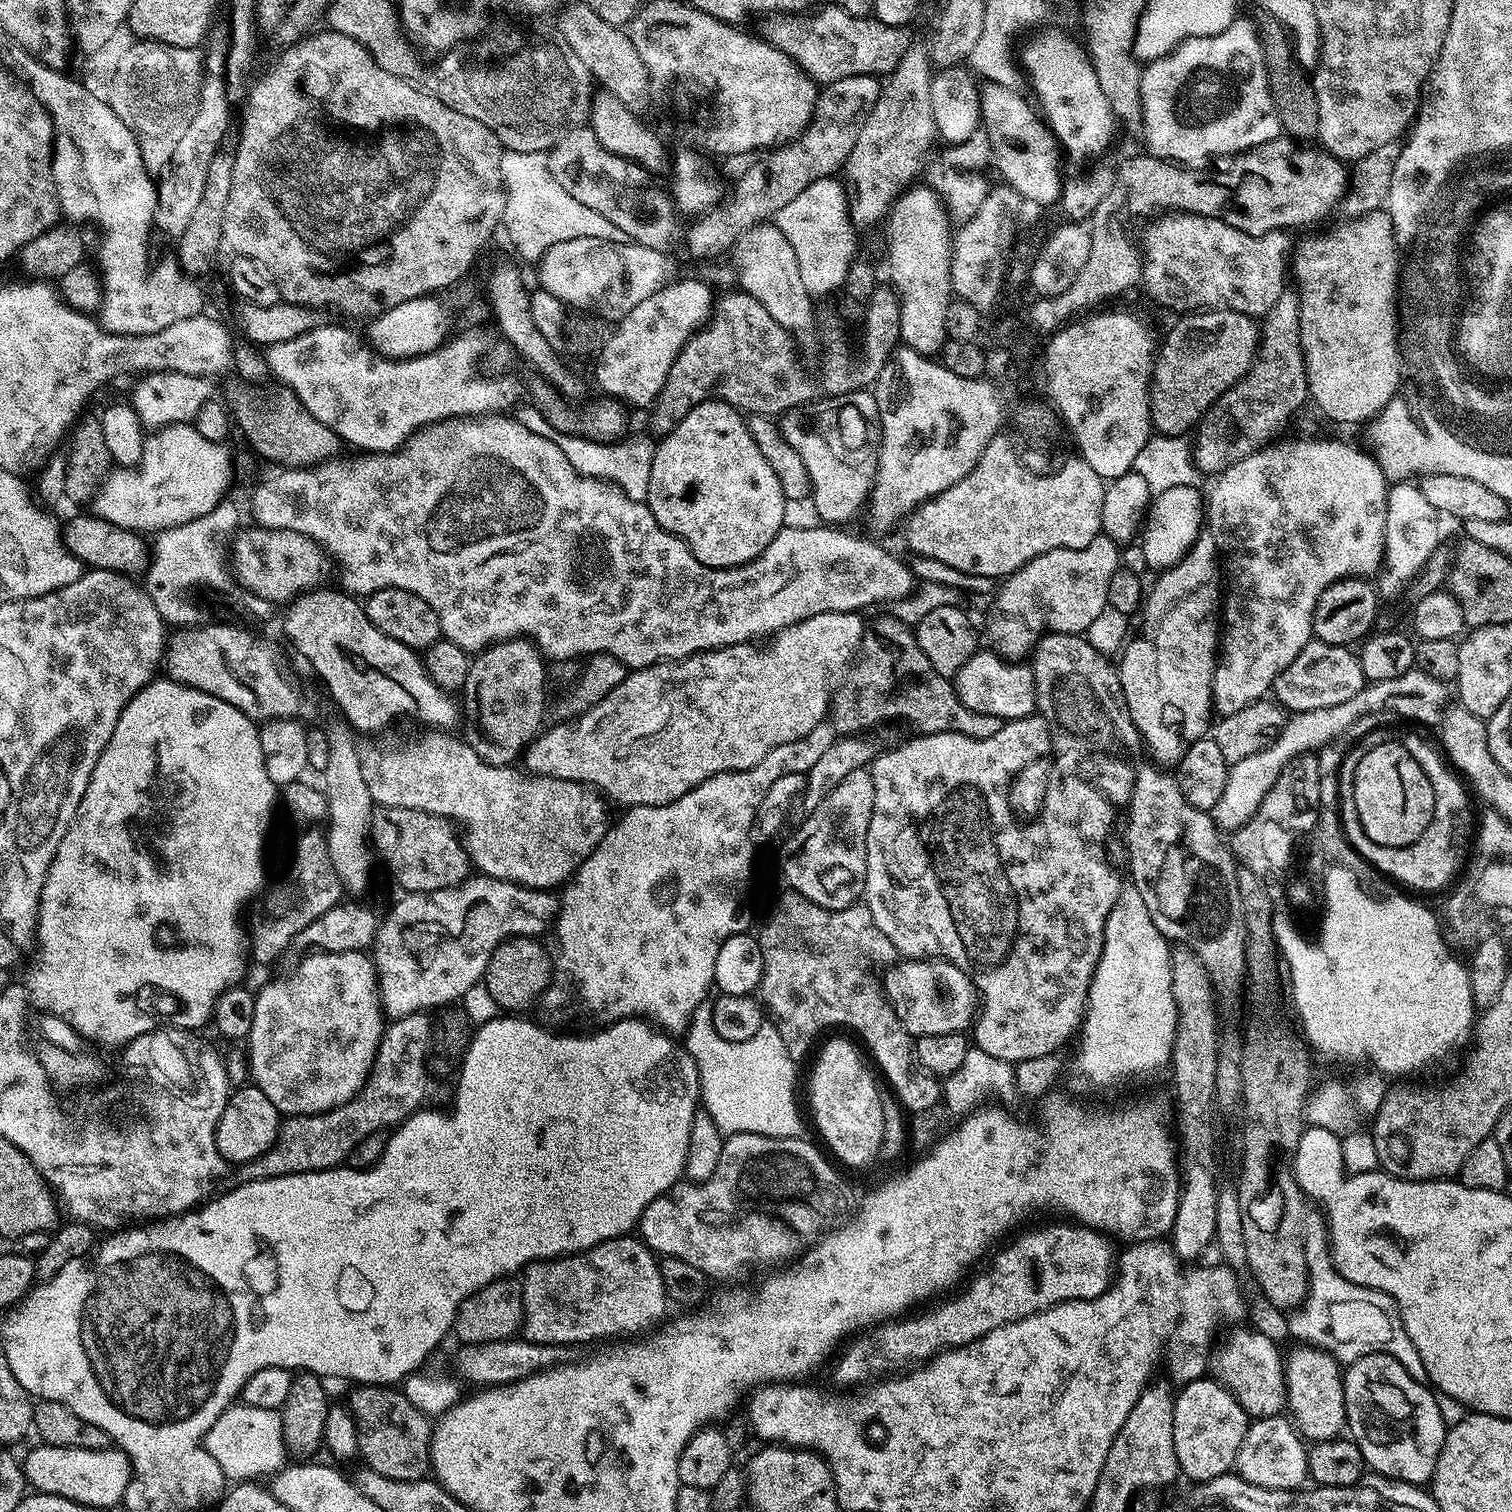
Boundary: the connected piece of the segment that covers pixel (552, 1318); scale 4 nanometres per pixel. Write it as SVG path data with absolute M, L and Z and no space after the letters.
M629 1234L608 1239L591 1250L553 1260L536 1261L523 1271L520 1285L521 1309L524 1314L523 1339L535 1344L577 1346L594 1340L636 1334L654 1327L670 1306L657 1255L639 1237Z

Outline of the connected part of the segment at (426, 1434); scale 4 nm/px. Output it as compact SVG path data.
M392 1386L353 1387L352 1409L357 1426L357 1446L359 1459L378 1474L395 1480L423 1480L429 1475L432 1463L432 1429L429 1417L420 1412L406 1397L403 1391Z

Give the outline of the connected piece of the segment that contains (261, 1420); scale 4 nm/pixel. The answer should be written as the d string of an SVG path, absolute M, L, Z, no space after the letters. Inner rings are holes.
M242 1403L226 1409L216 1419L204 1435L203 1445L232 1482L256 1482L264 1478L260 1476L271 1477L285 1467L284 1455L290 1452L284 1442L281 1413L274 1408L262 1410Z

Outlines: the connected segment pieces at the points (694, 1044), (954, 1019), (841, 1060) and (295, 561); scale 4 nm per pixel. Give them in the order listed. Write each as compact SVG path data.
M705 1002L694 1010L692 1021L686 1029L686 1047L700 1070L700 1094L703 1111L725 1134L749 1132L763 1136L800 1136L804 1124L800 1121L800 1112L796 1109L796 1068L797 1061L792 1060L787 1052L786 1043L782 1040L775 1023L761 1023L754 1038L746 1042L726 1042L716 1033L711 1003Z
M900 958L889 963L882 976L882 989L889 1006L899 1018L902 1026L912 1037L926 1034L954 1034L964 1032L973 1023L978 1012L978 993L972 979L962 970L947 962L933 962L928 958Z
M850 1041L825 1042L824 1049L812 1068L808 1100L812 1103L816 1128L820 1131L821 1138L828 1143L827 1151L837 1161L840 1159L852 1168L864 1168L878 1160L884 1141L884 1115L880 1094L881 1089L876 1088L876 1080L872 1077L871 1070L864 1065L859 1050Z
M253 526L245 532L244 529L237 531L230 552L235 571L237 568L241 578L248 583L247 591L274 606L287 605L293 598L319 589L330 563L324 549L309 536L285 528Z

